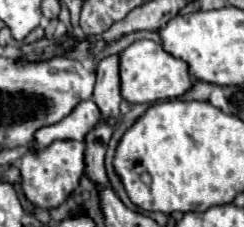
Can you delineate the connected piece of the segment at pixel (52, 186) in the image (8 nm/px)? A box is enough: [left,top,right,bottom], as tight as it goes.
[21,140,85,208]

